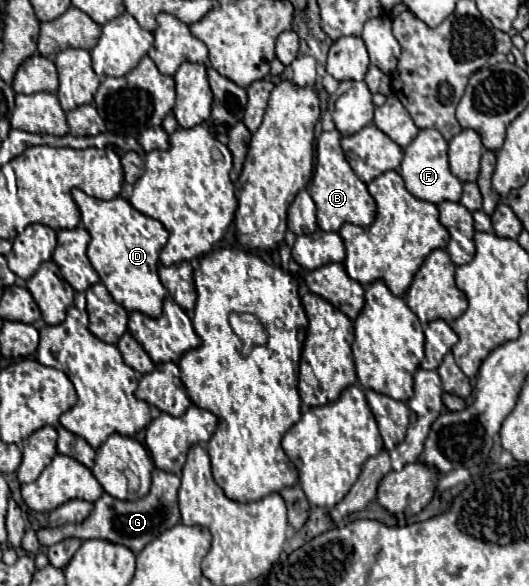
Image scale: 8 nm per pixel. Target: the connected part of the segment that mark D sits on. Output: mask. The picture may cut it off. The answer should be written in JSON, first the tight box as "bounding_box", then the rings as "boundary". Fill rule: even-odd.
{"bounding_box":[72,188,168,318],"boundary":[[[74,188],[72,196],[80,208],[82,224],[90,234],[88,258],[100,276],[100,282],[108,288],[112,298],[124,306],[128,312],[140,312],[150,318],[160,318],[162,302],[166,298],[166,288],[158,278],[158,256],[168,240],[164,226],[138,212],[128,200],[98,200],[82,190]]]}

